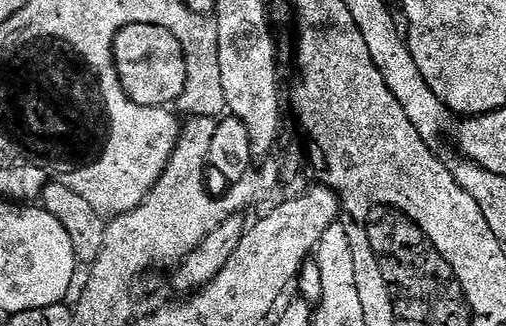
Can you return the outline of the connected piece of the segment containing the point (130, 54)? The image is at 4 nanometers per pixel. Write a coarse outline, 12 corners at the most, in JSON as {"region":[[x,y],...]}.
{"region":[[127,25],[111,62],[131,101],[169,107],[185,54],[159,25]]}

